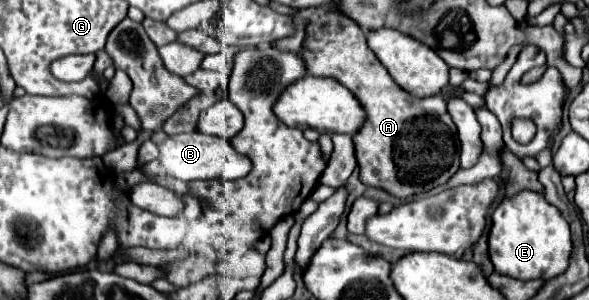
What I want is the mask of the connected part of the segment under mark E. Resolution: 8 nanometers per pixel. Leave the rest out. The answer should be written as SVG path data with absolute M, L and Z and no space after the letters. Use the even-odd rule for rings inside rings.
M525 190L513 198L505 198L495 208L489 234L489 256L495 272L517 280L551 280L567 270L571 250L573 244L567 220L561 216L559 208L545 200L543 194Z

